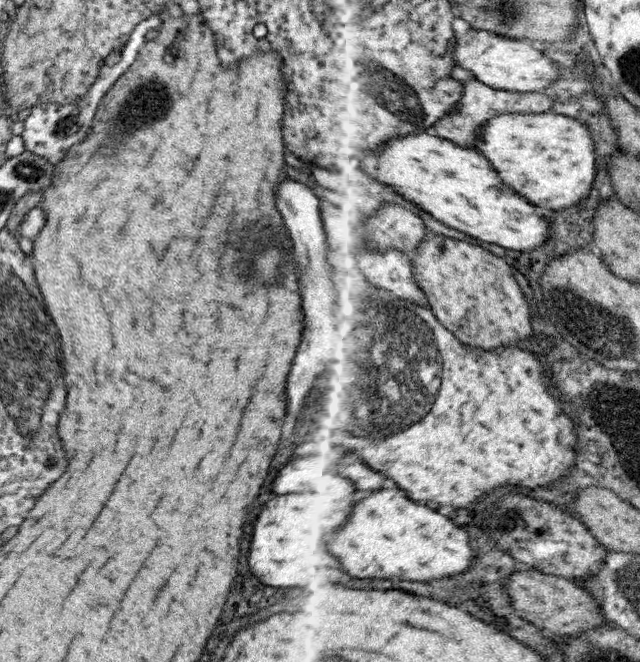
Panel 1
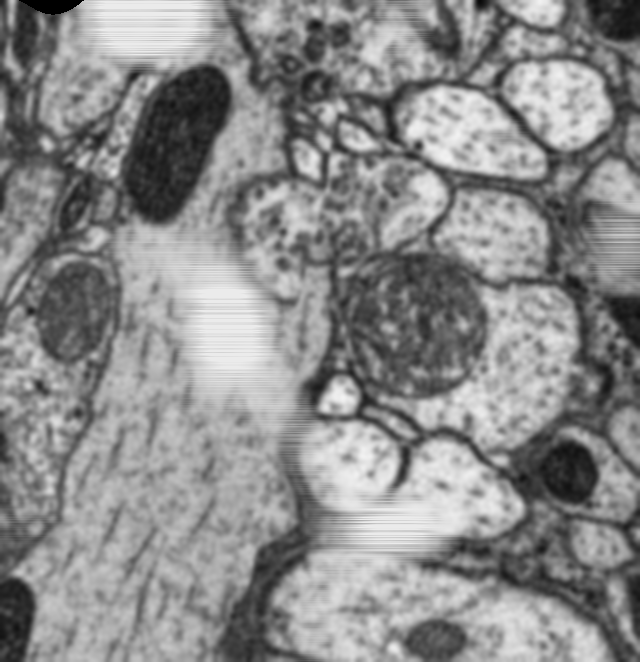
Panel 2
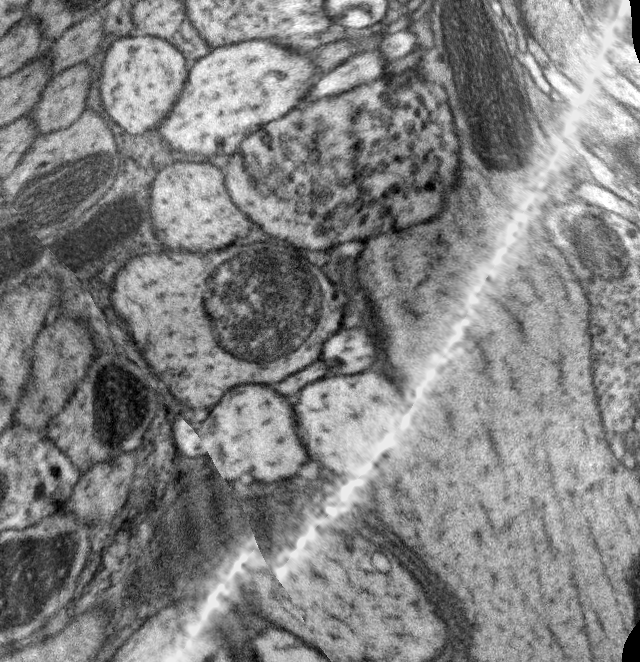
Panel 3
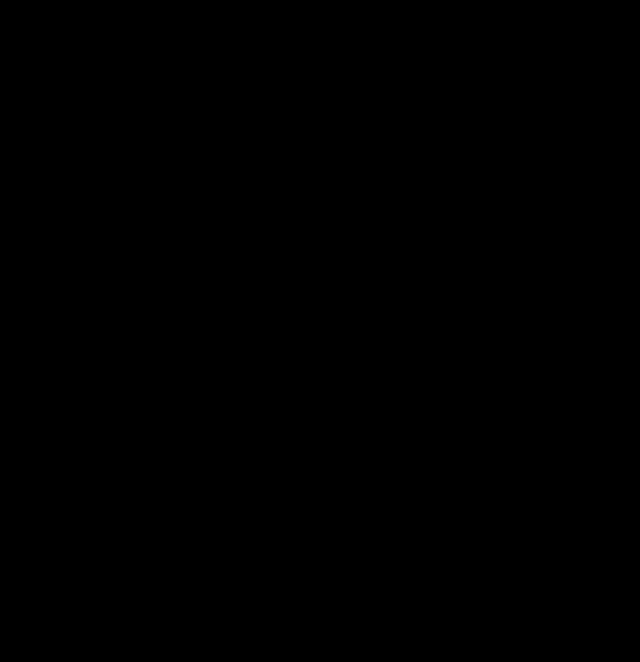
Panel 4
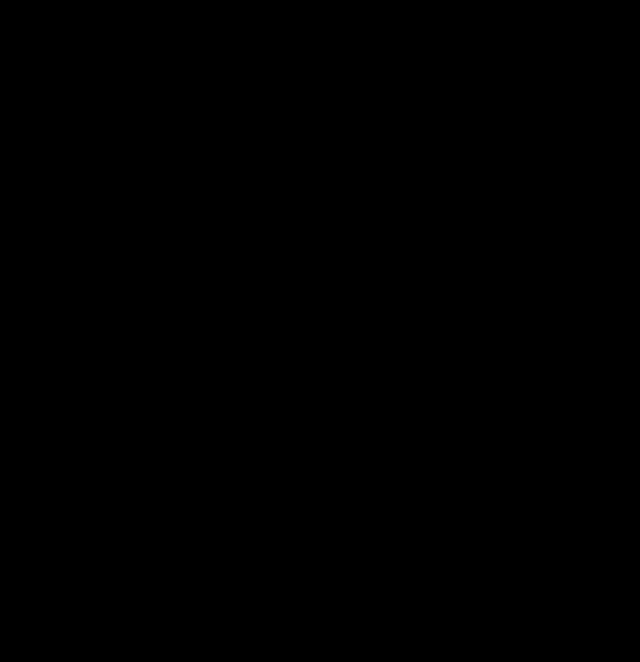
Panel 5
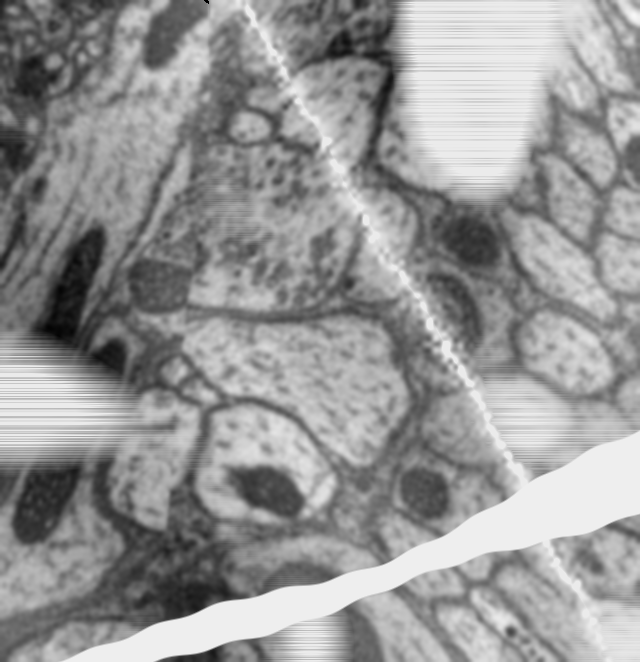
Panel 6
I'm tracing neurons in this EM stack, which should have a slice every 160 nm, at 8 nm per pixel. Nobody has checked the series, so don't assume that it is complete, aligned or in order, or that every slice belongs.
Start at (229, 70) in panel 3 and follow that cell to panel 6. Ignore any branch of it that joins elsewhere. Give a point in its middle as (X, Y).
(345, 104)

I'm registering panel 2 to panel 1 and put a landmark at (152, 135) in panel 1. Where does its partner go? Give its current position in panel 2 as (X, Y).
(199, 138)

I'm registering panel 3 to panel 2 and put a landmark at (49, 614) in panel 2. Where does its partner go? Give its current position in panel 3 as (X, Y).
(606, 579)

